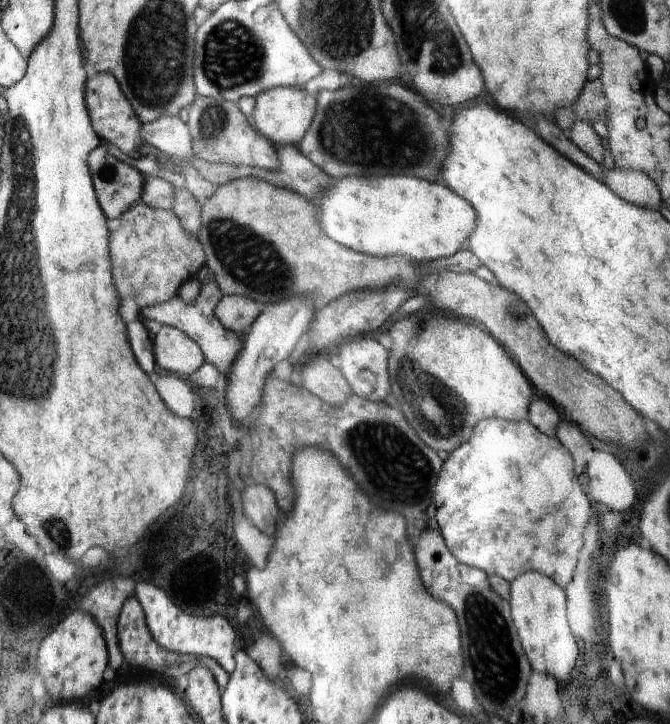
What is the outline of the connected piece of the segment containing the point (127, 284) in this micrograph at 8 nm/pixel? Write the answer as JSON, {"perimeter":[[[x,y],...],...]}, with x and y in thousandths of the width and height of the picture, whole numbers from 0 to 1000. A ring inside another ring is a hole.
{"perimeter":[[[210,276],[197,283],[191,290],[185,291],[181,298],[179,315],[166,320],[166,349],[169,354],[169,376],[173,373],[173,401],[179,409],[200,409],[209,428],[215,424],[222,424],[231,420],[243,419],[254,414],[258,409],[266,410],[267,398],[284,385],[290,385],[294,376],[306,366],[306,351],[301,345],[301,338],[296,327],[288,327],[279,318],[269,309],[267,301],[255,291],[255,289],[228,289],[219,286]]]}

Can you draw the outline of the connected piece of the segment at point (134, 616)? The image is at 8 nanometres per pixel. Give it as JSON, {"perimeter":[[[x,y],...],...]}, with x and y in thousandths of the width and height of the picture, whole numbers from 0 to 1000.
{"perimeter":[[[191,825],[181,840],[176,859],[173,860],[176,874],[176,890],[179,892],[184,909],[191,913],[191,917],[206,923],[218,923],[218,925],[230,925],[230,928],[242,928],[242,931],[257,934],[266,938],[266,931],[278,931],[284,928],[293,919],[307,921],[321,936],[322,945],[334,953],[342,941],[342,931],[319,912],[310,907],[296,905],[281,905],[257,901],[242,895],[227,878],[221,867],[216,845],[207,833],[207,829],[200,825]]]}

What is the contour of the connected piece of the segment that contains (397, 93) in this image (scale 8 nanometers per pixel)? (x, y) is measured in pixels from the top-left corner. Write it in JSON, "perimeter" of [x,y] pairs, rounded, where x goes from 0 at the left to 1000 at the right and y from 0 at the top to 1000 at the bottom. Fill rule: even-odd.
{"perimeter":[[[564,113],[564,116],[525,116],[525,119],[513,119],[507,124],[493,124],[484,123],[482,126],[475,127],[473,130],[473,145],[469,163],[466,164],[463,177],[457,181],[457,185],[452,188],[452,192],[445,199],[445,207],[460,220],[466,227],[479,232],[488,242],[496,247],[509,247],[513,244],[524,243],[579,243],[579,240],[603,240],[603,243],[621,243],[621,246],[633,246],[639,251],[654,251],[654,243],[657,243],[657,235],[660,235],[660,224],[669,213],[669,202],[672,202],[672,191],[666,185],[666,180],[657,174],[654,169],[654,157],[651,152],[645,152],[639,140],[622,126],[615,126],[613,123],[597,119],[591,116],[579,116],[579,113]]]}

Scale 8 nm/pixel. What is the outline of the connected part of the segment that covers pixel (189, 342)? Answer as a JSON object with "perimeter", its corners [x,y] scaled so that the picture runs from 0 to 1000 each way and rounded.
{"perimeter":[[[242,449],[227,471],[233,503],[251,514],[284,519],[306,501],[306,492],[293,471],[258,450]]]}

